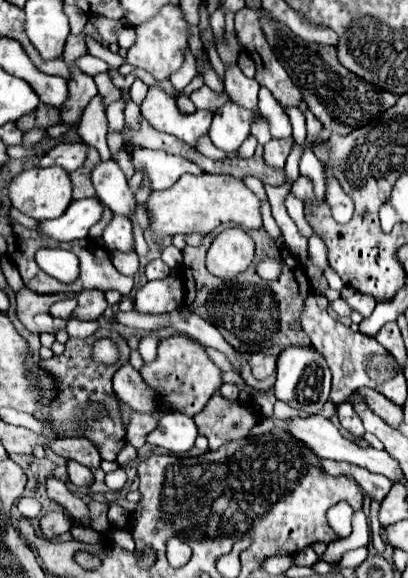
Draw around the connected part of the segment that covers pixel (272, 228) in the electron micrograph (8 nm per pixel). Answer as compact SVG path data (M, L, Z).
M262 201L260 211L262 211L262 219L264 219L264 229L276 239L276 237L280 235L280 229L278 229L278 225L276 225L272 213L270 213L270 203L268 203L268 201Z

